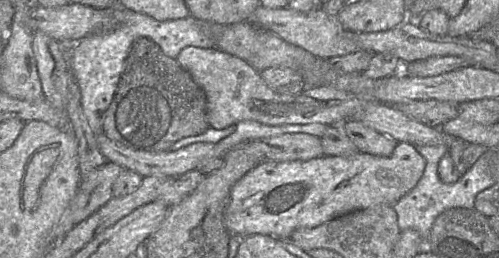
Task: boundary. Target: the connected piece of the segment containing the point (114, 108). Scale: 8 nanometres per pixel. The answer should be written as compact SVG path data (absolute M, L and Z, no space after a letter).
M147 38L137 40L131 47L114 98L103 115L103 133L134 150L168 152L177 141L199 135L209 127L207 98L203 88L195 82L188 71L180 66L177 59L167 57L156 43Z

